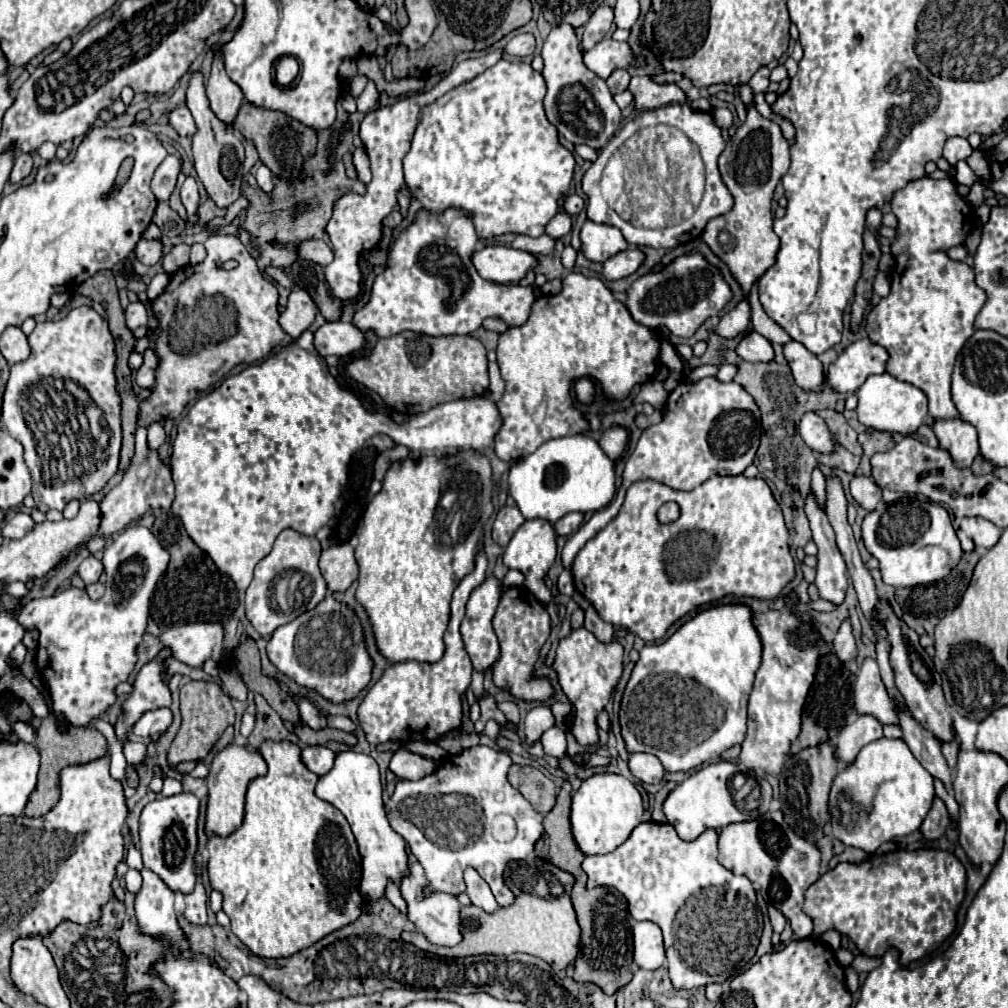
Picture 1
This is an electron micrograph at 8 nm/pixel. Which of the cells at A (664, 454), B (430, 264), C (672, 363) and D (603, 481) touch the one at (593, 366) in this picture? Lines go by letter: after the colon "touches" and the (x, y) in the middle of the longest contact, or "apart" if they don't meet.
A: apart
B: touches (526, 318)
C: touches (660, 350)
D: touches (546, 441)

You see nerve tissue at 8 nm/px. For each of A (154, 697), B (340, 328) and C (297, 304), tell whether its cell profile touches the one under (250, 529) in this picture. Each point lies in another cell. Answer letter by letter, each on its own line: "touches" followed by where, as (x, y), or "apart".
A: apart
B: touches (314, 347)
C: touches (299, 335)

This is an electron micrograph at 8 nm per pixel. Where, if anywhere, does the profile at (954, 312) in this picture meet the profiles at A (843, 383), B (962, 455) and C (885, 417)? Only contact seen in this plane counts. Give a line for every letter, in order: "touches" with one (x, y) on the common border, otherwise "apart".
A: touches (884, 347)
B: touches (944, 419)
C: touches (916, 387)

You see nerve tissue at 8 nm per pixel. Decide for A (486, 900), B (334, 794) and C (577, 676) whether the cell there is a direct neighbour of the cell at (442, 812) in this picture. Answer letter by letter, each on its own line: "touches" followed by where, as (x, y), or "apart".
A: touches (482, 879)
B: touches (392, 827)
C: apart

